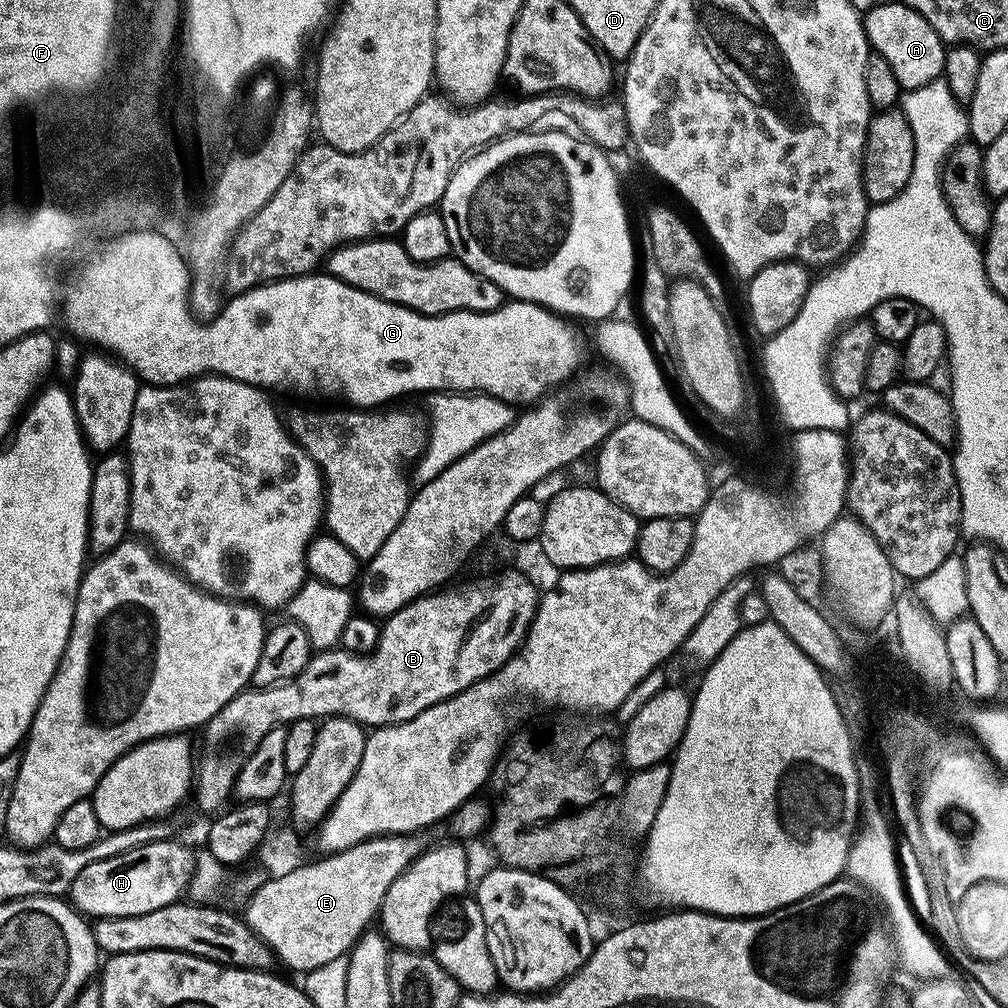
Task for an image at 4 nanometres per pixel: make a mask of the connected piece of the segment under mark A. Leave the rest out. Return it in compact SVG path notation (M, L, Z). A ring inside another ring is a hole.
M885 2L865 11L862 19L871 51L890 62L890 70L894 70L894 78L898 78L901 89L926 86L943 77L946 45L934 34L934 26L930 26L922 14L910 10L902 2Z

